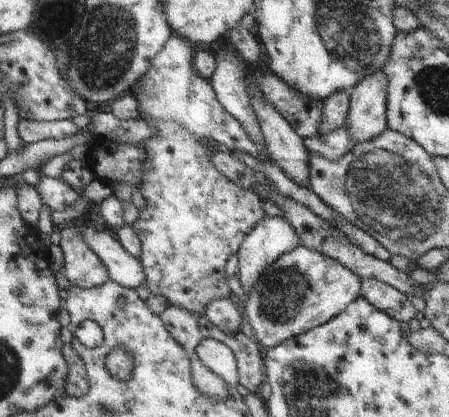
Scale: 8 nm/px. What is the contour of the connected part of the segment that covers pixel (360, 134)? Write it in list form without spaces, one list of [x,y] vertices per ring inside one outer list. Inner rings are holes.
[[[384,71],[366,75],[350,93],[350,113],[346,124],[356,144],[377,139],[389,129],[389,80]]]

